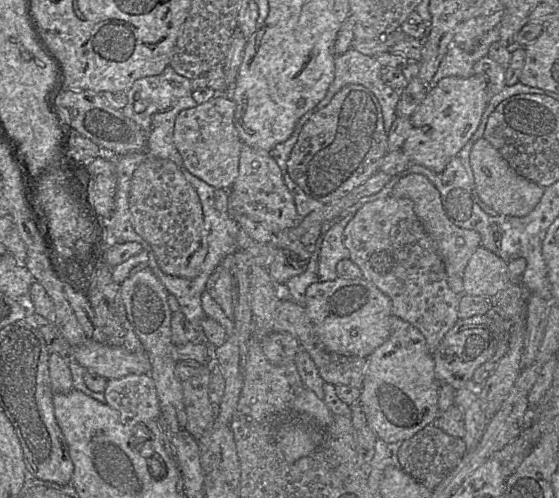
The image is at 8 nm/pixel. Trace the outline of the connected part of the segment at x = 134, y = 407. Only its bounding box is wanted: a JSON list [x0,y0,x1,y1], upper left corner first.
[103,374,160,426]

